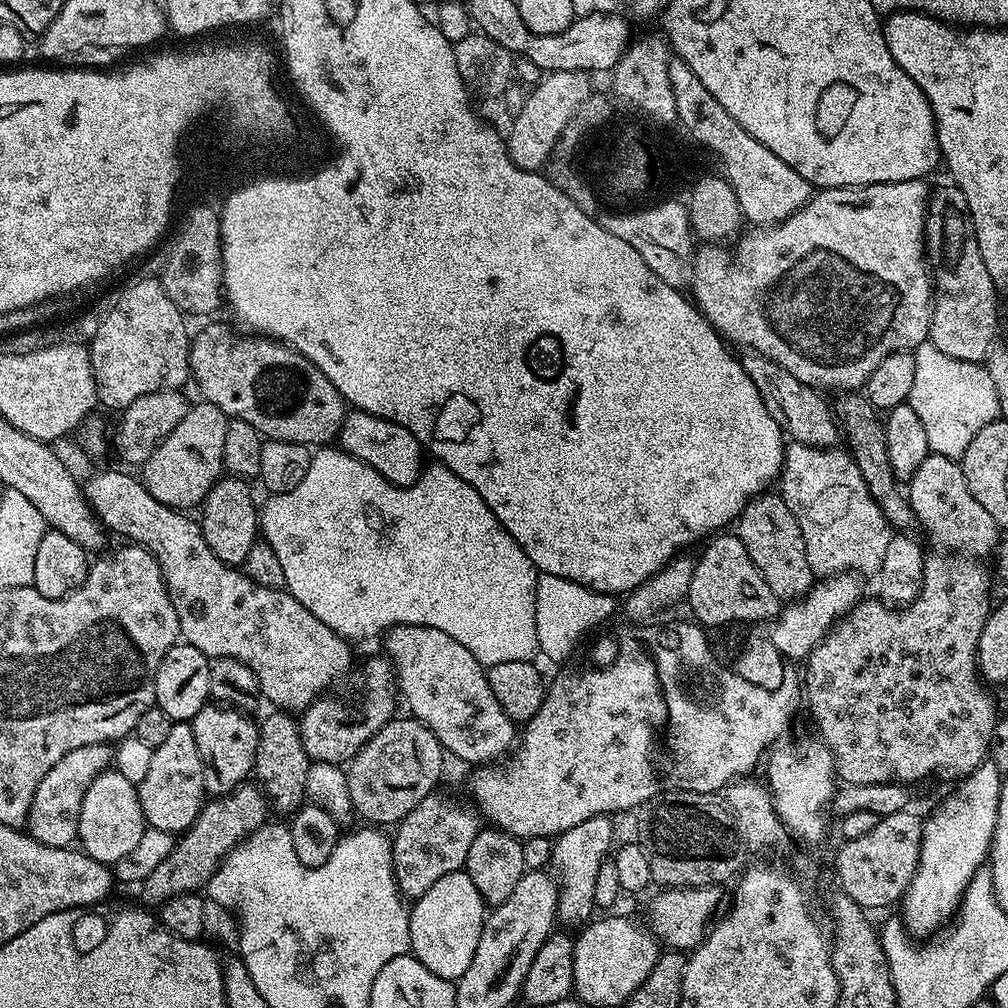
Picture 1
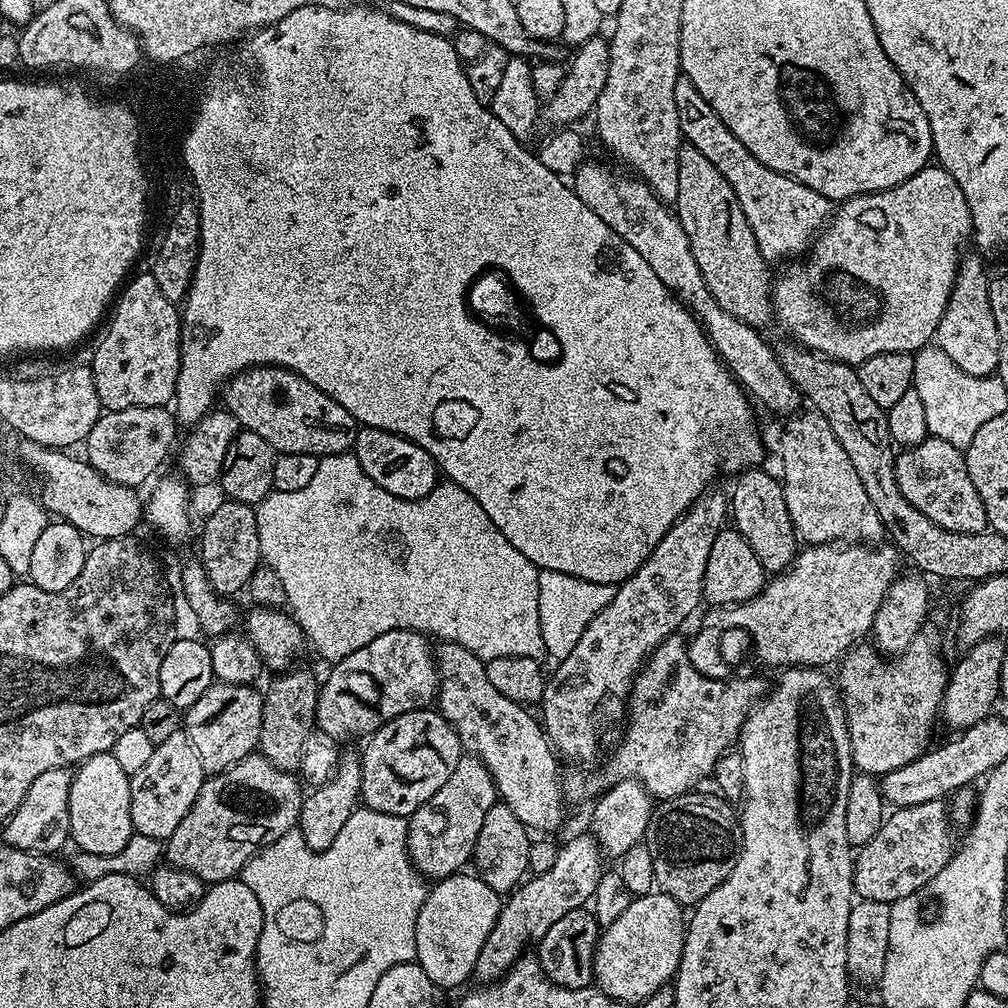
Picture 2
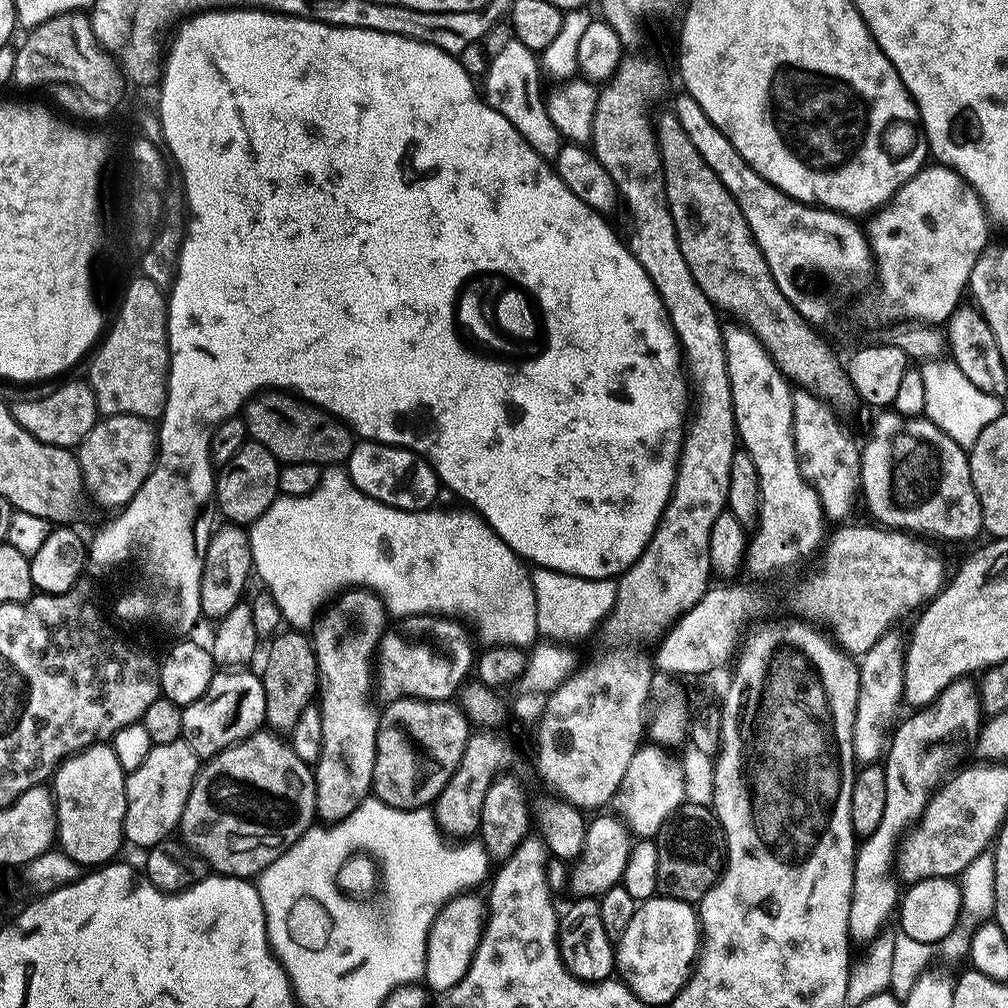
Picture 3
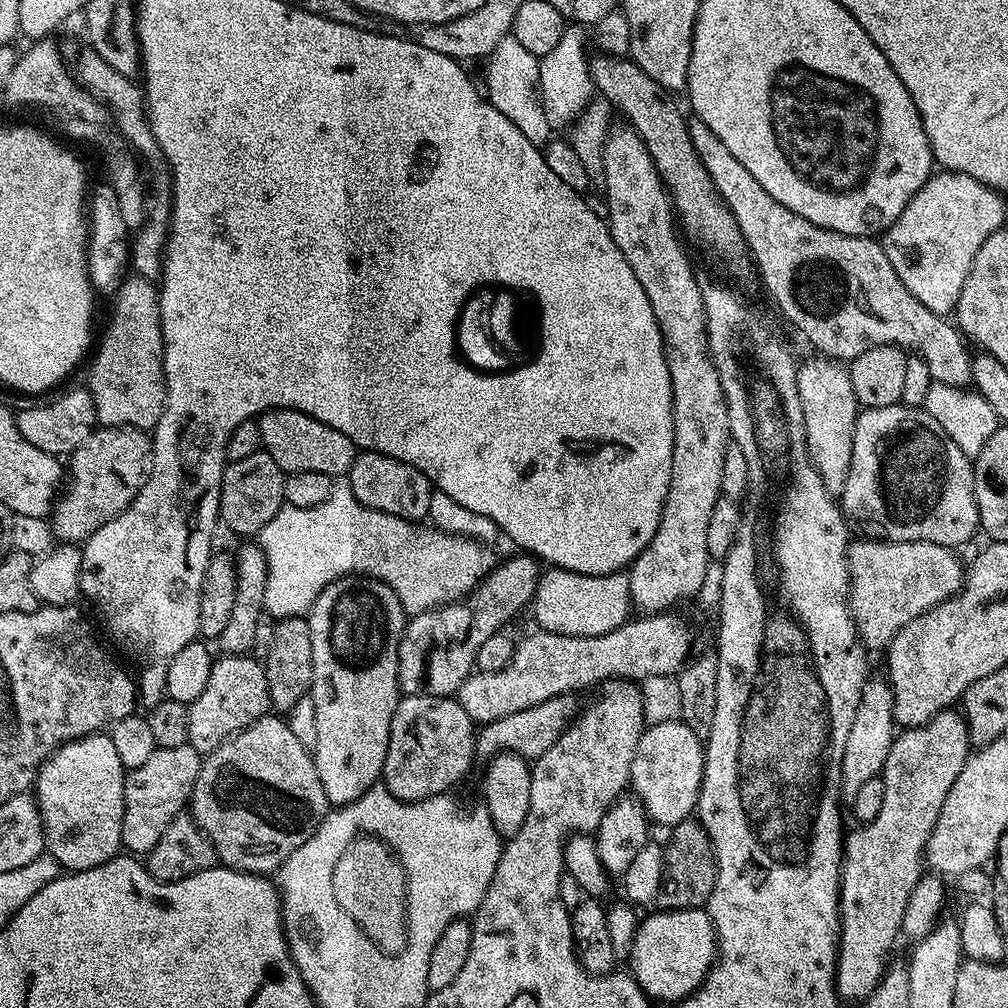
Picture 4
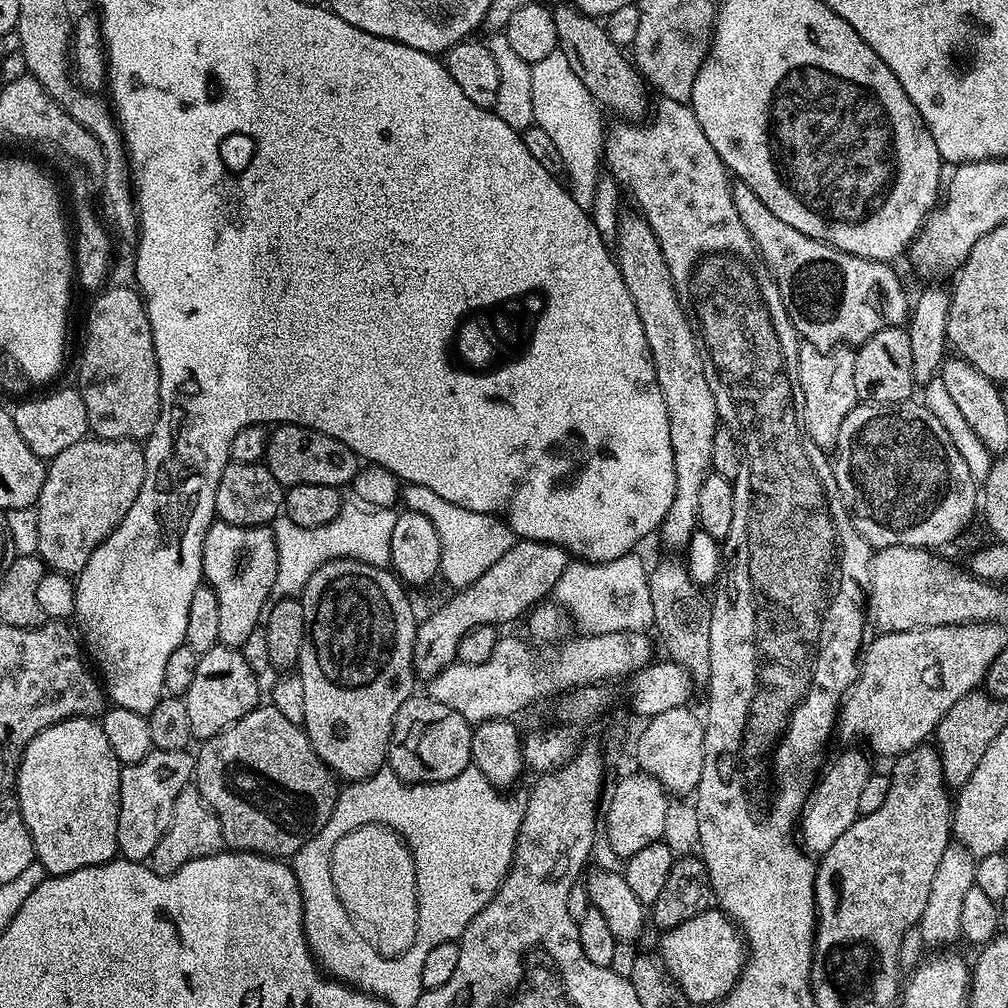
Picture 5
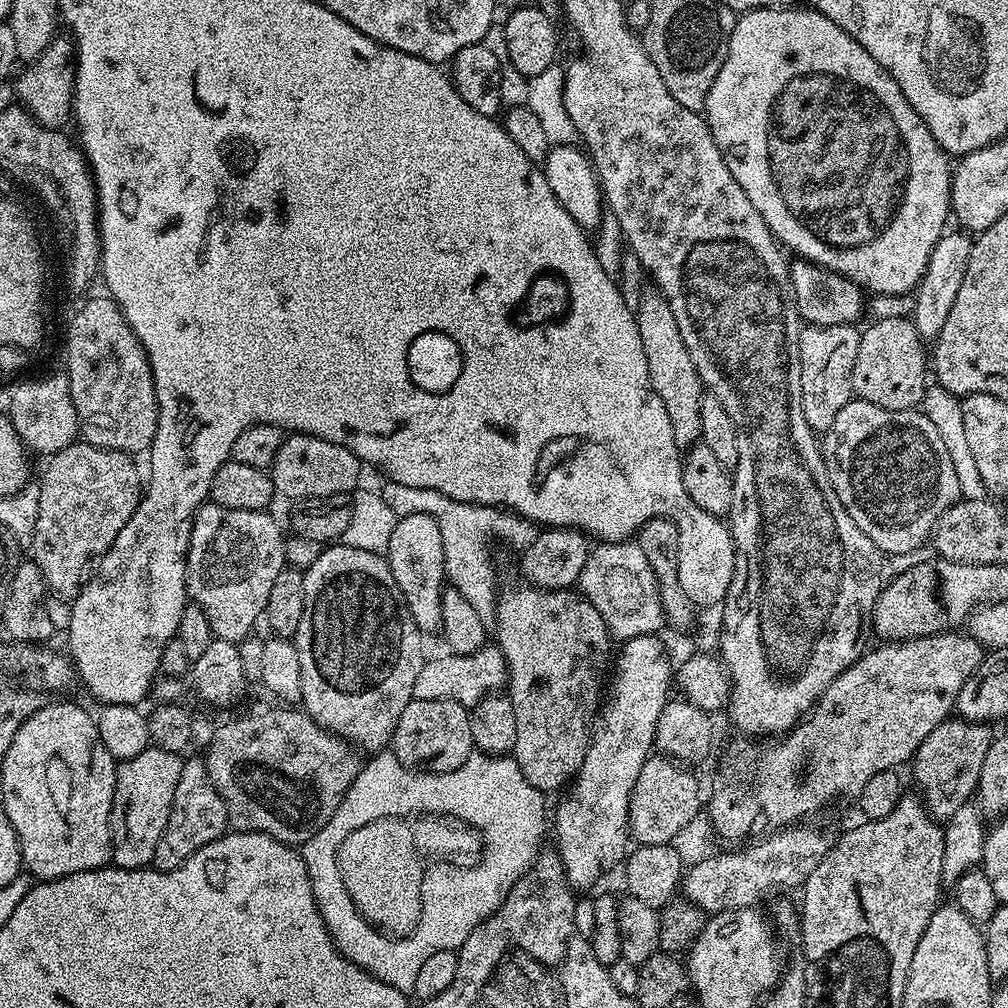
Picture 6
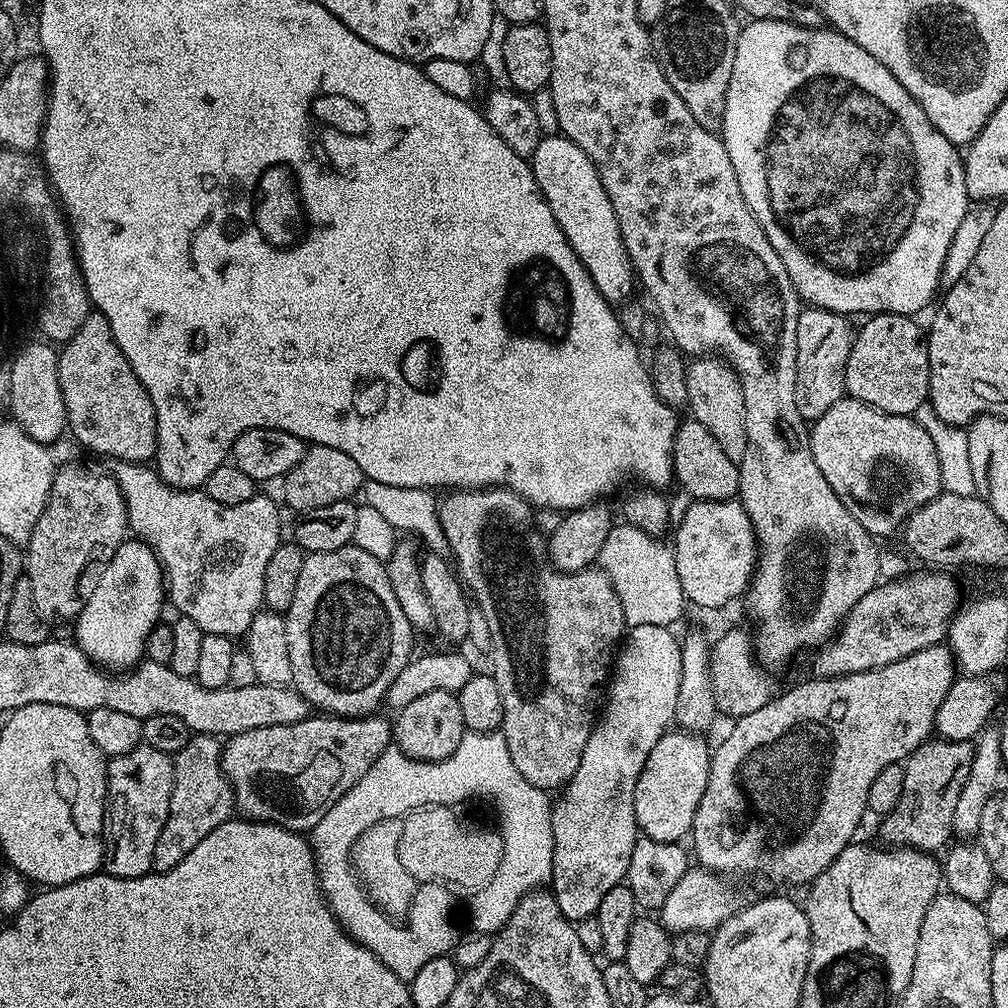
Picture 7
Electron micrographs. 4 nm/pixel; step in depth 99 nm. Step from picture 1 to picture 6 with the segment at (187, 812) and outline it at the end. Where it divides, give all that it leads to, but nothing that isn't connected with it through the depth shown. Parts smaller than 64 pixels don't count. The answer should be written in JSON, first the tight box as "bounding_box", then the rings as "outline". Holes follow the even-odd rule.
{"bounding_box":[112,747,184,868],"outline":[[[149,747],[135,758],[116,765],[114,802],[112,803],[112,858],[117,868],[147,868],[154,858],[154,846],[166,830],[174,790],[182,775],[184,760],[170,750]]]}

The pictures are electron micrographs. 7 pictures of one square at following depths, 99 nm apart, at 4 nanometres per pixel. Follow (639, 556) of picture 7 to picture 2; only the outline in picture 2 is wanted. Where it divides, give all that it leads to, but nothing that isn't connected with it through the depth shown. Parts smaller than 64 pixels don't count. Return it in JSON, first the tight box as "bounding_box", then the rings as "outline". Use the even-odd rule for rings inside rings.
{"bounding_box":[538,569,617,662],"outline":[[[540,569],[538,574],[538,622],[542,626],[542,642],[546,642],[548,656],[559,662],[574,650],[574,642],[582,638],[582,630],[614,598],[617,585],[586,582],[574,578],[574,574],[562,574],[558,570]]]}

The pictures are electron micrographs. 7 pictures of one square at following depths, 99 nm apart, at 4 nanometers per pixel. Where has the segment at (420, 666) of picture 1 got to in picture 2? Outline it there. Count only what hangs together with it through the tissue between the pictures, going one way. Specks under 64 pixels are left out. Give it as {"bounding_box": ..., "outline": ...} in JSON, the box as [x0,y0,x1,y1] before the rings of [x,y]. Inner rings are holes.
{"bounding_box":[434,643,566,834],"outline":[[[441,643],[434,655],[438,665],[438,711],[446,718],[446,722],[458,734],[461,749],[465,753],[477,756],[490,770],[492,783],[499,799],[510,810],[514,810],[514,818],[522,822],[524,827],[536,834],[554,834],[564,824],[564,800],[566,788],[562,783],[562,774],[556,770],[557,753],[548,742],[544,725],[539,719],[531,716],[529,709],[518,702],[510,702],[506,694],[501,694],[490,682],[486,674],[486,663],[470,650],[457,644]]]}

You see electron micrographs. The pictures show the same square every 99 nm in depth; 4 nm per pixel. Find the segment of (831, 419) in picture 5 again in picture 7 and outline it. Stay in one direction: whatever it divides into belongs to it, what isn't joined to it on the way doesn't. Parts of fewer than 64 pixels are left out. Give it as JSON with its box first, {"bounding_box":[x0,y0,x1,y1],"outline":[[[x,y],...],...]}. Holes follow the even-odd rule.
{"bounding_box":[796,307,854,422],"outline":[[[805,307],[798,318],[796,351],[796,401],[806,422],[815,422],[834,402],[845,399],[846,358],[850,358],[854,324],[847,315],[825,308]]]}

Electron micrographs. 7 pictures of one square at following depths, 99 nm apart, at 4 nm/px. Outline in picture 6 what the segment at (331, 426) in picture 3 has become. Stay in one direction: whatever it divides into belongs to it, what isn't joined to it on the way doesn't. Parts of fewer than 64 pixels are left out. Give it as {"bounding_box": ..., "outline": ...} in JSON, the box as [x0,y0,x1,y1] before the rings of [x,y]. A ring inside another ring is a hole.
{"bounding_box":[270,432,360,502],"outline":[[[294,432],[281,439],[278,454],[274,454],[272,459],[270,475],[275,495],[280,498],[285,496],[288,502],[295,502],[306,498],[326,498],[351,493],[360,480],[360,471],[360,459],[346,450],[346,446]]]}

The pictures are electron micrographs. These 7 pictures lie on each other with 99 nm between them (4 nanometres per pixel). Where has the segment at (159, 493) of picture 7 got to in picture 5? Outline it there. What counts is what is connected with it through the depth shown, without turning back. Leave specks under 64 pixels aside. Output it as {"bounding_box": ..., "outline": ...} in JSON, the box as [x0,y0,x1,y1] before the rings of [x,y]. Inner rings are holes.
{"bounding_box":[202,522,278,649],"outline":[[[214,522],[202,546],[203,579],[218,598],[218,634],[227,648],[239,649],[254,629],[261,627],[278,574],[278,546],[271,527]]]}

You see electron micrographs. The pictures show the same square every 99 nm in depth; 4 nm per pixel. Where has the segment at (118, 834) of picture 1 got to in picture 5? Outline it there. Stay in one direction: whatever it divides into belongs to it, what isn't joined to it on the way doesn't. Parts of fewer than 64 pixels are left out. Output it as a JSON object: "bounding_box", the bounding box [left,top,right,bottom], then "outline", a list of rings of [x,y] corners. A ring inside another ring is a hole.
{"bounding_box":[14,716,120,876],"outline":[[[75,716],[69,720],[58,722],[46,730],[42,730],[28,743],[26,750],[20,759],[20,769],[16,771],[16,782],[14,785],[14,797],[16,796],[15,807],[20,817],[26,822],[26,830],[30,830],[32,845],[36,851],[35,859],[43,866],[48,876],[61,876],[70,874],[74,870],[82,870],[90,866],[104,864],[108,860],[117,859],[118,849],[116,839],[118,838],[118,810],[120,809],[120,759],[110,750],[110,742],[106,742],[104,725],[99,719],[90,716]]]}

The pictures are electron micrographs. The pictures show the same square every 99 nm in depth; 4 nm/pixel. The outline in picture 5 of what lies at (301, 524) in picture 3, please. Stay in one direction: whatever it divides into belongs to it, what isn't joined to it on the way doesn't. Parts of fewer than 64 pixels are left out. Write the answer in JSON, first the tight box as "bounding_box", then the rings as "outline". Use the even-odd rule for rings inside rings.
{"bounding_box":[271,503,397,598],"outline":[[[345,503],[338,518],[326,526],[298,526],[287,518],[280,518],[271,525],[278,546],[278,574],[275,595],[292,598],[303,593],[306,582],[327,560],[361,560],[379,568],[388,568],[392,563],[390,534],[394,534],[397,513],[392,508],[373,508],[359,503]]]}

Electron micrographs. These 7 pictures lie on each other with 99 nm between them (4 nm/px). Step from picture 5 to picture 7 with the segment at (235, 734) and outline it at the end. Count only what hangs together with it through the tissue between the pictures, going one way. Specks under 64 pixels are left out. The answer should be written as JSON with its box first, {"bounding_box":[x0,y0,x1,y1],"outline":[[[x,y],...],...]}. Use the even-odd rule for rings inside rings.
{"bounding_box":[222,714,394,833],"outline":[[[310,714],[302,722],[282,726],[262,726],[258,730],[246,730],[237,736],[227,737],[222,748],[222,763],[226,778],[232,783],[236,799],[235,811],[246,820],[260,820],[263,824],[277,824],[291,832],[311,833],[322,817],[394,740],[394,724],[383,720],[380,714],[345,718],[331,714]]]}

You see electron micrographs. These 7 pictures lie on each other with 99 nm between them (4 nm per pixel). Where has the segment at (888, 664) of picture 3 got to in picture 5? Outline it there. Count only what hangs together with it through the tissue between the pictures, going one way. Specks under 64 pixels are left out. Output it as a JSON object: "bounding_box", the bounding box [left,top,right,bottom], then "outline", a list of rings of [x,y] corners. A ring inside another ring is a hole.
{"bounding_box":[798,752,874,854],"outline":[[[844,752],[827,768],[828,765],[815,783],[813,793],[804,805],[798,821],[799,839],[812,854],[828,852],[830,846],[834,846],[834,842],[838,842],[838,838],[842,838],[842,834],[846,834],[846,830],[850,830],[850,826],[854,826],[854,822],[860,819],[858,801],[862,799],[862,789],[866,782],[870,782],[874,774],[871,762],[860,752]]]}

